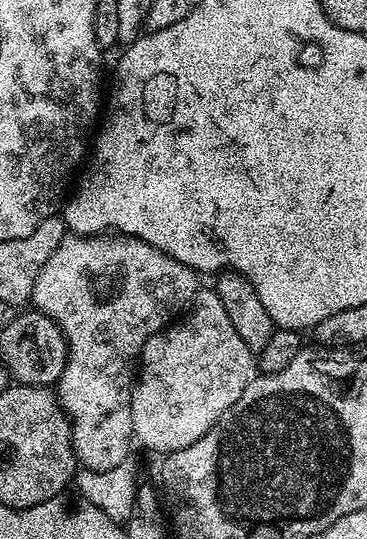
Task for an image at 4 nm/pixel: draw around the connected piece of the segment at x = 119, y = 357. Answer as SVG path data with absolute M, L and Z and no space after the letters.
M68 236L63 238L61 244L53 252L53 256L41 268L41 272L35 281L31 302L34 309L40 310L41 313L49 316L59 325L64 338L67 339L67 361L64 364L63 375L57 383L57 397L71 419L71 439L75 445L75 456L78 465L82 469L96 472L113 470L117 469L122 462L128 461L129 455L127 453L131 450L131 442L133 446L135 432L133 416L131 415L131 391L133 389L133 379L137 374L137 363L140 361L143 352L143 345L160 330L172 325L173 319L182 315L194 303L195 296L201 289L199 278L200 275L196 271L190 270L188 266L177 260L173 260L173 256L153 248L148 242L142 242L140 238L126 236Z

